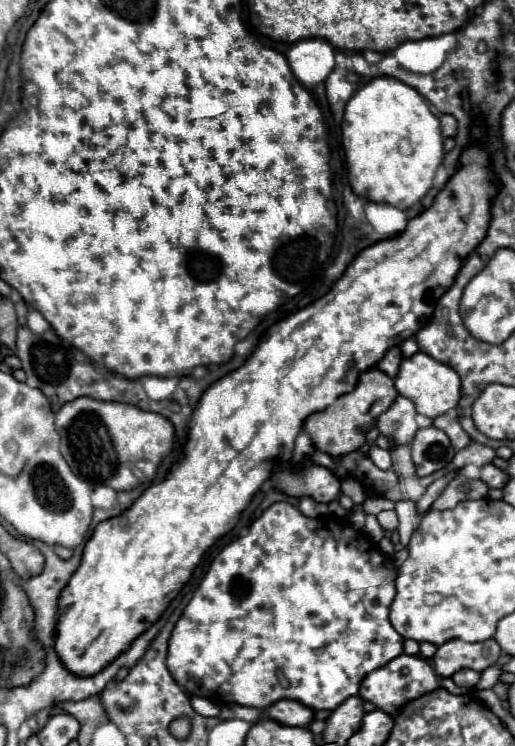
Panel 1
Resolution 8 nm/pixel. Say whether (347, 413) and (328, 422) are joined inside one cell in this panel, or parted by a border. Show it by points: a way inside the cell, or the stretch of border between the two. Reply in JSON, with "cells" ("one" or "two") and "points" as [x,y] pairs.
{"cells":"one","points":[[337,415]]}

